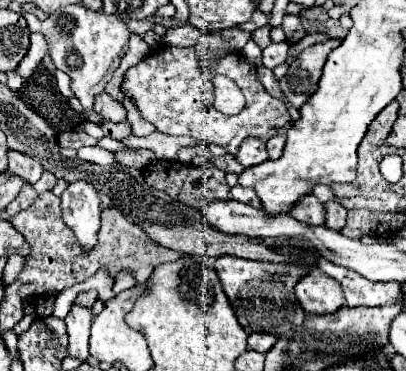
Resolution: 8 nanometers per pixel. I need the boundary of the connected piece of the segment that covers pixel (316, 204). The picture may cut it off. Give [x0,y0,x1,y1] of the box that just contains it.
[291,193,325,225]

